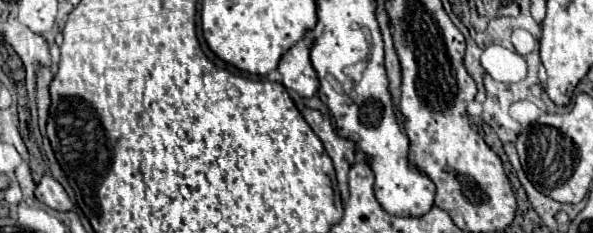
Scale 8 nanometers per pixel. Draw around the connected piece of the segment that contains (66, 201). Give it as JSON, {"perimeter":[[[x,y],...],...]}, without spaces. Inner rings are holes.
{"perimeter":[[[44,177],[42,183],[38,183],[36,199],[42,201],[44,205],[48,205],[50,209],[60,211],[60,213],[66,213],[66,211],[70,211],[74,207],[70,197],[62,189],[62,185],[58,181],[54,181],[52,177]]]}

